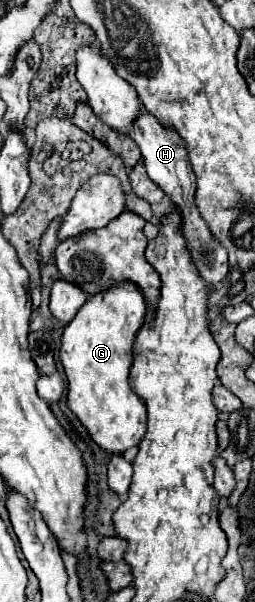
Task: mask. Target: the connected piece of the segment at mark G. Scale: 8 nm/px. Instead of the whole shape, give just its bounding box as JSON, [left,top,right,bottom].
[60,281,146,497]

